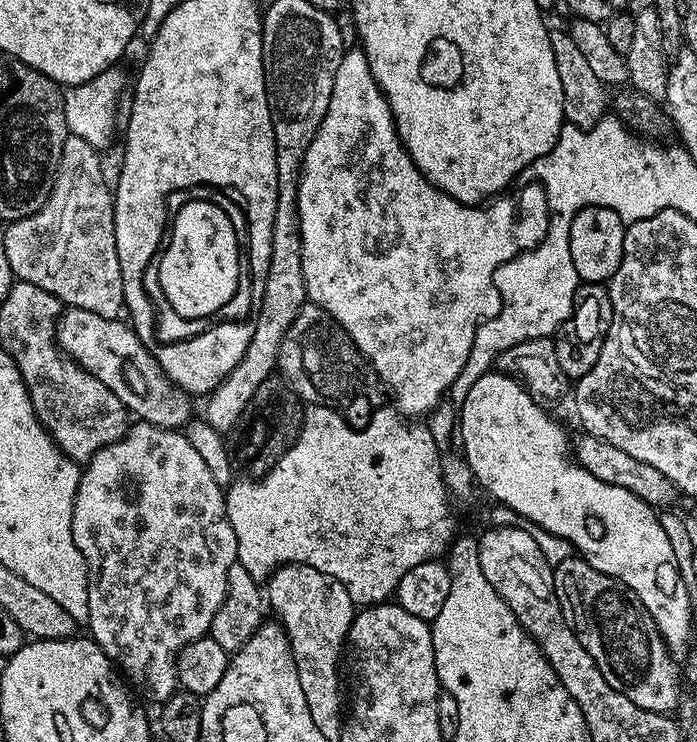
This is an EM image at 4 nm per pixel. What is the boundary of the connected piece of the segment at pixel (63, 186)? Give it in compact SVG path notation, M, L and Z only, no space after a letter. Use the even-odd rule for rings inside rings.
M69 135L52 195L40 211L28 217L26 227L32 232L21 234L20 245L7 245L6 258L16 280L42 286L65 305L90 310L107 320L120 320L126 305L114 234L116 201L109 181L104 181L98 153L83 135Z

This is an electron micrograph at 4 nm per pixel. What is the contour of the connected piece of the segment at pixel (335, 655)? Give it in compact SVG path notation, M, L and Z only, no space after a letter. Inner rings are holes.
M288 564L278 568L266 581L266 600L277 612L279 623L288 634L292 643L292 653L298 666L298 678L302 682L302 692L306 694L306 702L310 706L310 714L319 725L324 720L341 719L340 716L340 651L345 651L348 632L352 629L354 603L342 582L320 573L316 569L302 564Z

